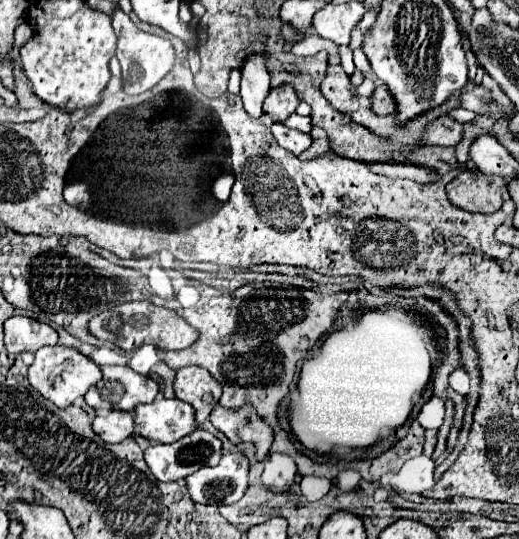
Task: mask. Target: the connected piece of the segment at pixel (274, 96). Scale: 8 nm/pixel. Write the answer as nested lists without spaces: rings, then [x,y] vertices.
[[[277,87],[271,89],[263,103],[263,113],[271,115],[275,123],[283,123],[299,105],[299,99],[291,87]]]

